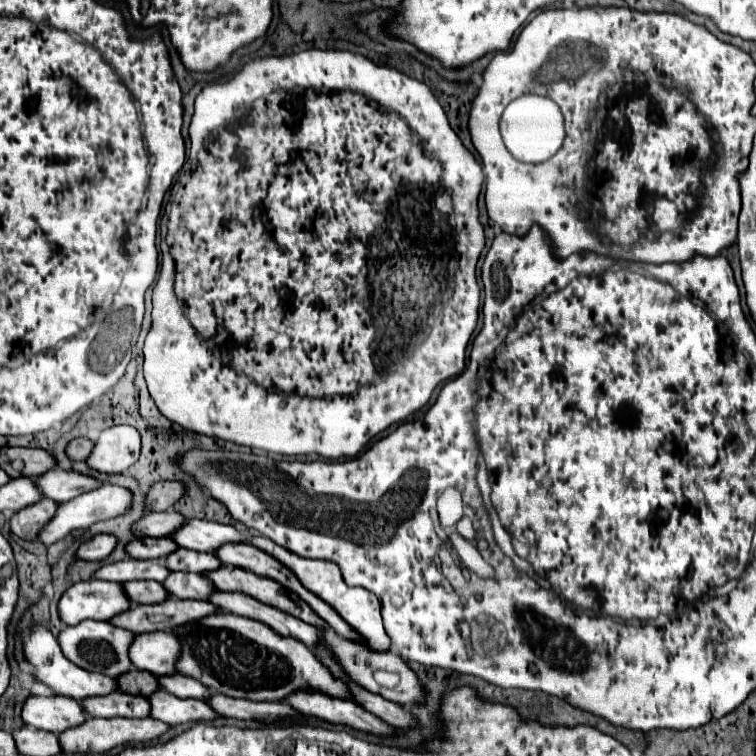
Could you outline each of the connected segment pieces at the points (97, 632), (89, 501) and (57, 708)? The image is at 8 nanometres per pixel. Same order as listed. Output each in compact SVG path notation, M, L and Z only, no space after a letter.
M82 621L74 627L66 625L58 635L58 645L62 647L62 653L66 653L66 659L70 659L74 665L86 671L110 675L116 679L118 675L132 669L130 659L128 659L128 645L132 639L134 639L134 633L120 627L110 627L110 623Z
M102 485L102 487L94 489L94 491L82 493L82 495L74 497L74 499L58 505L54 519L50 519L50 523L46 523L46 527L42 527L42 531L38 533L36 541L44 543L48 547L52 543L56 543L58 539L66 537L74 529L88 529L92 523L98 523L98 521L122 515L130 507L130 501L132 501L130 493L126 489L122 489L122 487L116 487L116 485Z
M28 697L22 705L24 725L32 725L42 731L62 733L74 725L84 723L86 715L78 701L70 697Z

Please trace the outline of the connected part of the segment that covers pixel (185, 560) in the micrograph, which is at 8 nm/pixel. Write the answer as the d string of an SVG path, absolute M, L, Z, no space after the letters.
M180 549L166 555L166 567L172 573L176 571L190 571L190 573L206 573L218 569L222 563L214 557L214 553L198 553L190 549Z

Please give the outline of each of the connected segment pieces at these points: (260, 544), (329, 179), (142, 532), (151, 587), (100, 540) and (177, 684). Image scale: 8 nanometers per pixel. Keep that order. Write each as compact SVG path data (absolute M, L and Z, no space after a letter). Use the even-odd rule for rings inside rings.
M252 537L250 543L256 545L258 549L262 549L262 551L266 551L274 559L278 559L282 565L290 567L290 571L294 571L294 575L298 575L298 579L302 579L302 585L308 591L326 599L326 603L330 603L330 607L334 607L334 611L338 611L338 615L342 615L342 619L346 619L346 623L350 623L350 627L354 627L354 631L358 631L358 635L362 635L362 643L366 643L366 647L370 647L372 651L388 651L390 649L390 637L384 631L382 617L380 617L380 603L378 603L376 595L372 595L370 591L360 589L360 587L354 587L354 589L348 587L344 583L336 563L320 561L320 559L306 559L306 557L294 555L292 551L274 545L266 537Z
M306 49L282 57L260 57L246 63L230 81L208 85L198 93L194 117L190 125L190 151L198 151L196 159L190 159L188 155L184 167L176 177L176 183L170 189L168 203L164 209L168 251L164 251L160 273L154 285L152 327L144 341L144 377L158 411L166 419L200 435L218 437L224 441L232 441L238 445L246 445L270 453L280 453L280 455L316 453L328 459L354 457L372 437L386 431L392 423L404 421L408 415L422 409L442 381L456 377L464 371L466 345L476 329L478 309L480 309L480 285L476 279L476 263L480 251L484 249L484 231L478 221L478 195L482 189L484 173L480 163L474 159L474 155L462 145L458 135L452 131L444 109L440 107L440 103L436 101L434 93L426 83L416 81L392 67L376 65L368 57L350 51ZM292 87L300 87L300 89L320 87L320 89L278 91ZM326 87L350 89L350 91L326 91ZM232 115L234 115L234 131L230 131L230 135L210 135L214 129L230 121ZM220 329L226 331L226 337L230 337L232 343L230 361L228 361L230 366L219 363L220 358L213 353L218 351Z
M176 511L150 513L140 521L132 523L132 533L136 537L166 537L168 533L178 529L182 523L184 523L184 517Z
M156 581L122 583L122 589L126 591L126 595L130 595L132 603L160 603L168 599L168 593L164 591L162 583L156 583Z
M94 535L86 543L82 543L76 551L76 559L84 561L98 561L104 559L116 545L116 539L112 535Z
M180 673L176 675L164 675L158 677L160 689L176 695L176 697L192 697L192 699L206 699L210 695L208 687L204 687L200 681L192 677L184 677Z

